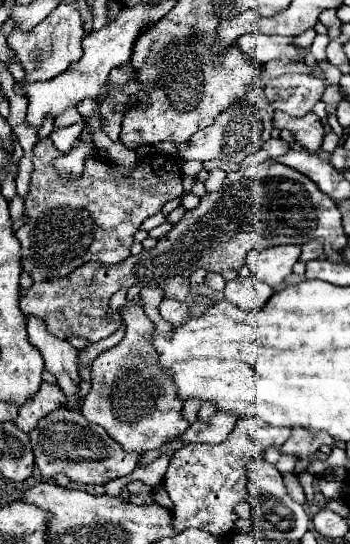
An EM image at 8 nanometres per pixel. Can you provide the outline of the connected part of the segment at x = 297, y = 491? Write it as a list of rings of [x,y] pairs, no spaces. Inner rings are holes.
[[[283,473],[283,479],[285,479],[285,487],[287,487],[287,491],[289,491],[289,495],[297,501],[297,503],[305,503],[305,495],[303,495],[303,487],[301,487],[301,483],[299,483],[299,479],[295,477],[295,475],[291,475],[291,473]]]

